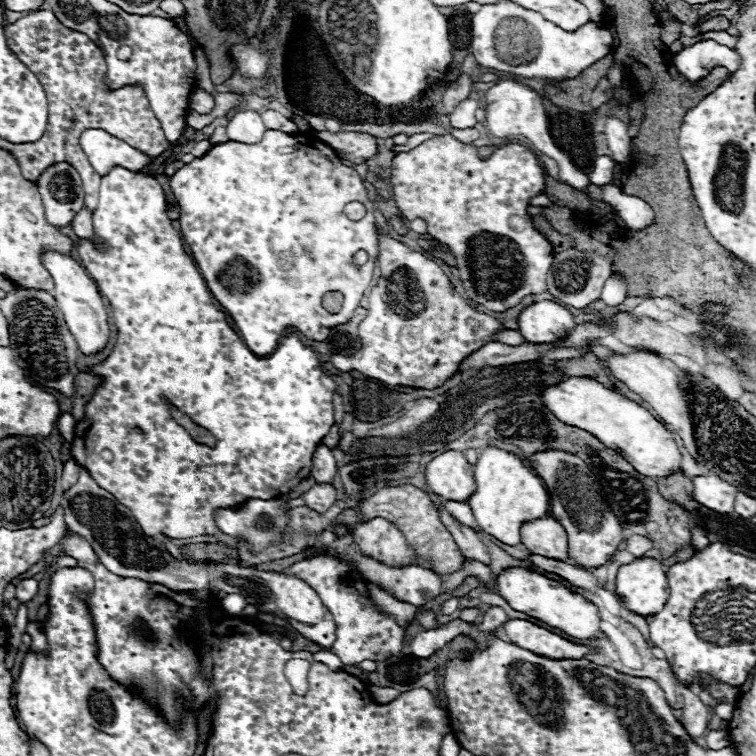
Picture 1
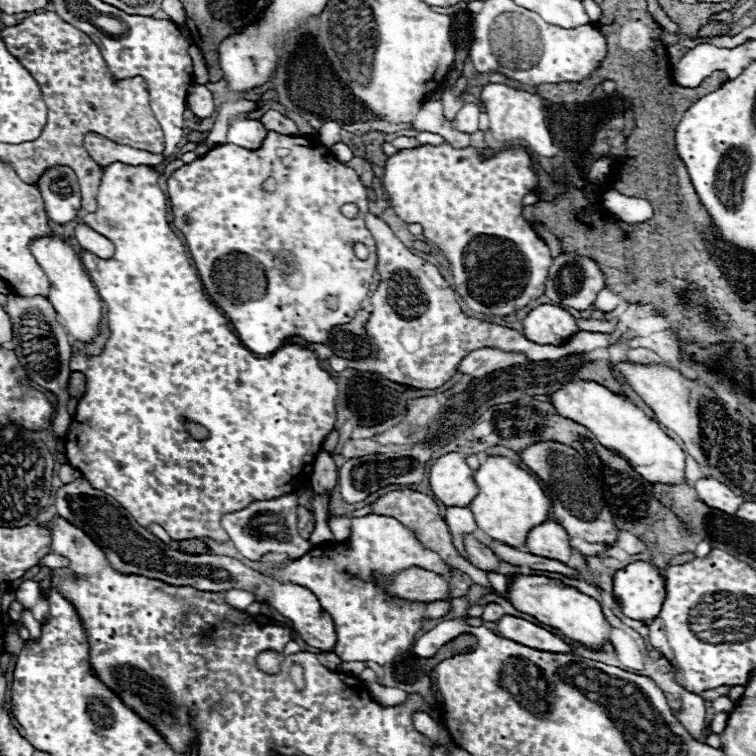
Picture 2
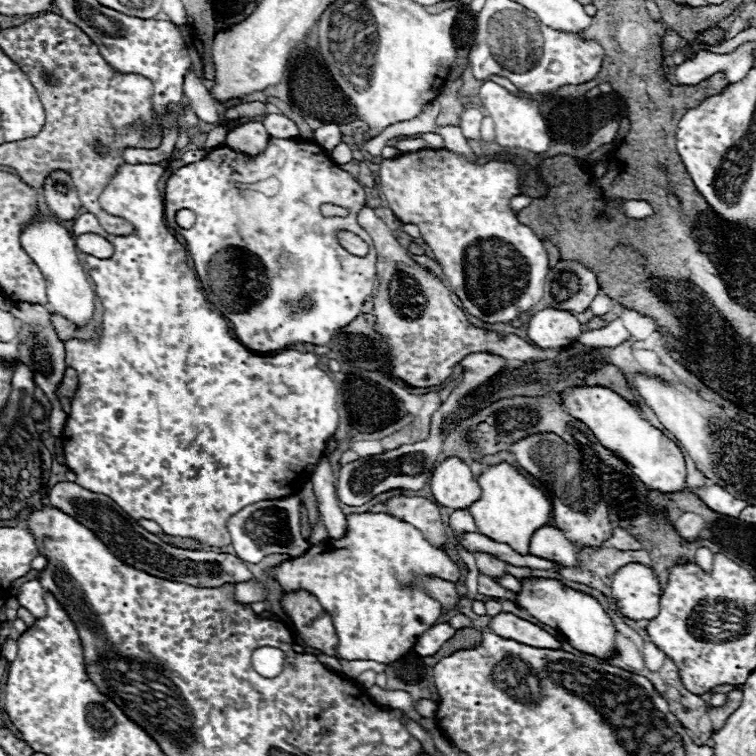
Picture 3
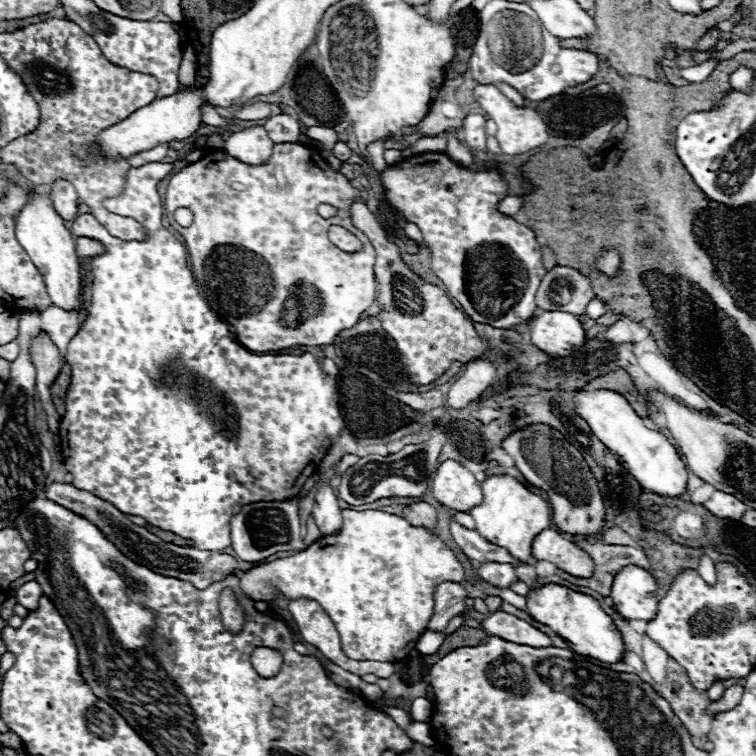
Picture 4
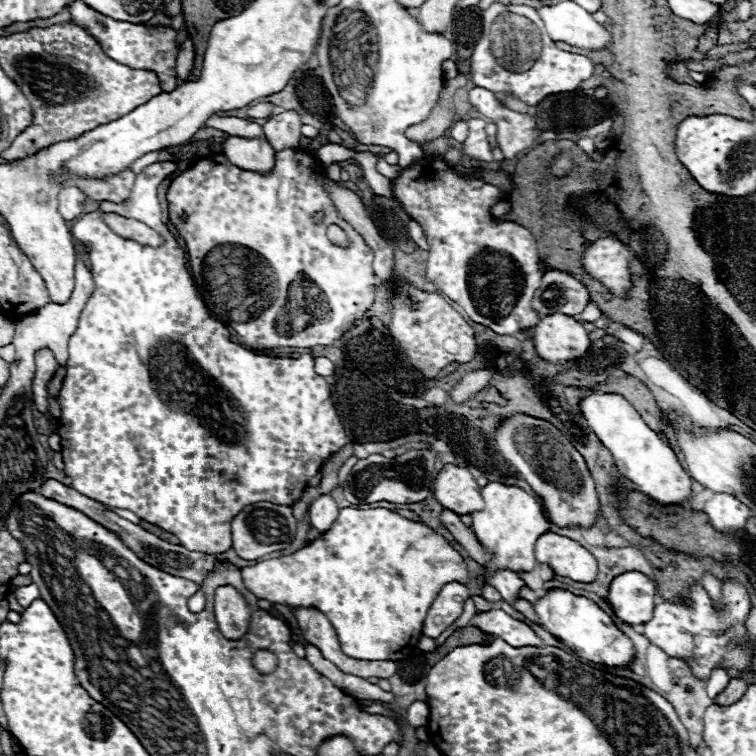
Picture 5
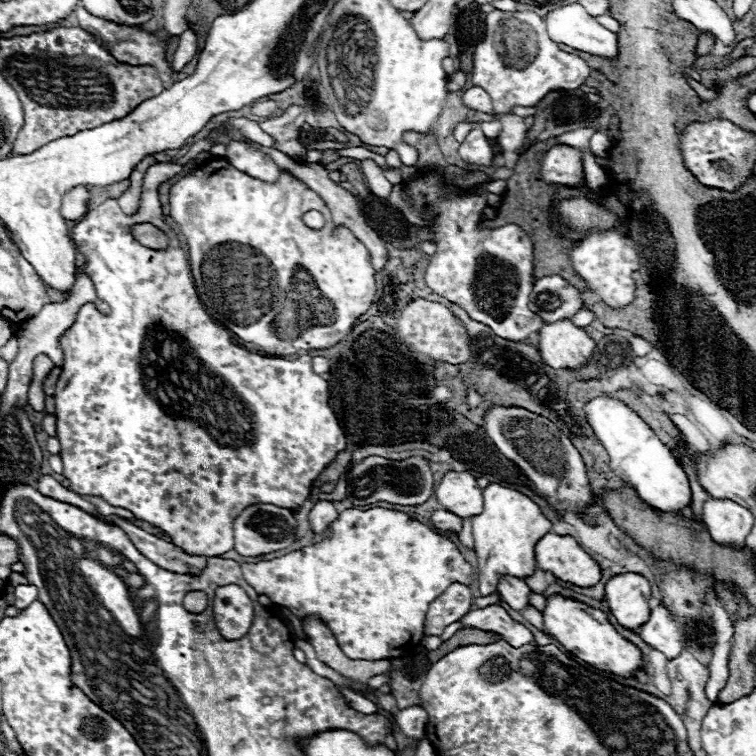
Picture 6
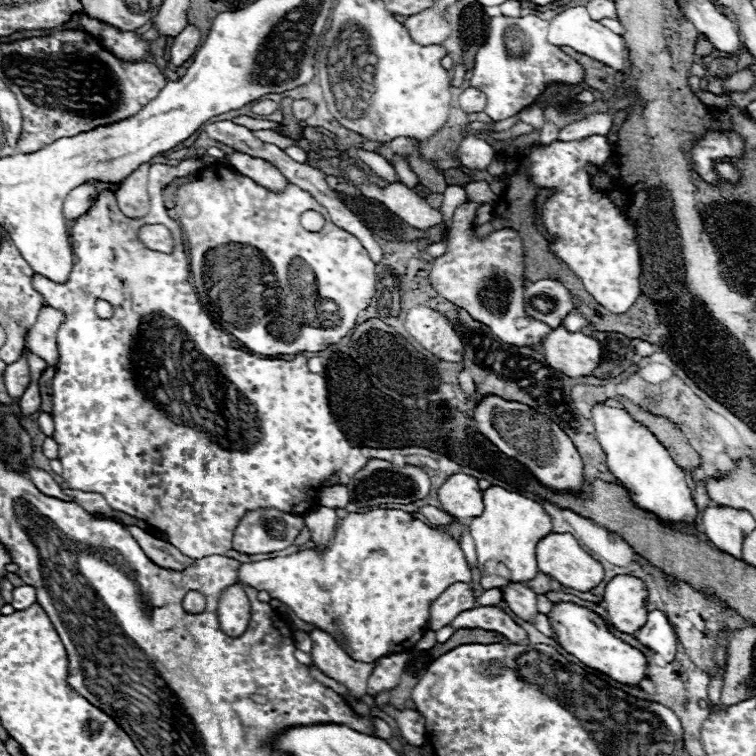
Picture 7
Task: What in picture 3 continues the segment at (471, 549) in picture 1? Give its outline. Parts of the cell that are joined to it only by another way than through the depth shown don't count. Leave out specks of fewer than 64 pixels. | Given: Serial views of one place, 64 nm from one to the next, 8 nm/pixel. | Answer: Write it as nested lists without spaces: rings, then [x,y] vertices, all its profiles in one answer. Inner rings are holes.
[[[474,552],[474,558],[476,558],[476,566],[482,574],[490,576],[490,578],[496,578],[496,576],[504,576],[504,566],[506,562],[498,560],[496,556],[492,554],[484,554],[484,552]]]

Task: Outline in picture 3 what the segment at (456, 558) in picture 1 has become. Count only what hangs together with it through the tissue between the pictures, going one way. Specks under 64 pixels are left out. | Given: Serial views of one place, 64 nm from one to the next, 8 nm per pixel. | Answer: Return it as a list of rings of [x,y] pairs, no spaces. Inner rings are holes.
[[[400,494],[400,496],[386,500],[384,506],[388,514],[400,518],[402,522],[416,526],[432,546],[446,550],[448,538],[446,538],[446,530],[444,530],[436,502],[422,498],[422,496]],[[478,574],[478,592],[484,596],[496,596],[496,598],[504,598],[504,600],[512,600],[516,598],[516,594],[512,590],[506,590],[502,586],[498,586],[492,578],[488,578],[486,574]]]

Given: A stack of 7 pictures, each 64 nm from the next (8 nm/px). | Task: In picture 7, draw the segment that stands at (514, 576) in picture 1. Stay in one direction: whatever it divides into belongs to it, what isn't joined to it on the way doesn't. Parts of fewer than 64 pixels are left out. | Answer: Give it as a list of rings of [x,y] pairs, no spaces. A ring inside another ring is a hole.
[[[556,602],[548,614],[550,626],[556,632],[558,644],[572,656],[576,656],[586,666],[604,672],[606,676],[622,682],[622,684],[640,684],[646,676],[646,658],[640,650],[616,638],[606,626],[604,618],[592,612],[590,608],[572,604],[572,602]]]

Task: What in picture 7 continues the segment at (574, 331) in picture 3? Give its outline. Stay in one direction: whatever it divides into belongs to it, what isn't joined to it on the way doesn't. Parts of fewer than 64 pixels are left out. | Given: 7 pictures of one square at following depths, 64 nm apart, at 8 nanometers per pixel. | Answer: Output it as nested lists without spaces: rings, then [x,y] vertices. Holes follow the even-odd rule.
[[[562,324],[552,328],[540,344],[546,362],[572,378],[590,376],[600,364],[600,344],[582,332],[568,332]]]

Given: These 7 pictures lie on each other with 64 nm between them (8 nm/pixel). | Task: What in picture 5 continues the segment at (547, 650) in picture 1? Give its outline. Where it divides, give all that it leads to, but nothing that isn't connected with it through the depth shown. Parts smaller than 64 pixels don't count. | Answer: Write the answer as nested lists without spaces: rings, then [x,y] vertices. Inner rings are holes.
[[[504,610],[478,612],[472,618],[474,626],[480,626],[486,634],[494,634],[508,642],[510,646],[544,646],[542,638],[524,622],[508,616]]]

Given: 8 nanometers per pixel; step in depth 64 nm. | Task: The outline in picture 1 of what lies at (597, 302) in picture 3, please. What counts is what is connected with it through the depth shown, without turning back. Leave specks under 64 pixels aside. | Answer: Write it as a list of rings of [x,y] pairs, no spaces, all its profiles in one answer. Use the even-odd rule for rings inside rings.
[[[612,274],[612,276],[608,278],[608,282],[604,284],[604,290],[602,290],[602,294],[600,294],[600,300],[602,300],[606,306],[610,306],[610,308],[622,304],[624,298],[626,298],[626,286],[628,286],[628,282],[626,282],[622,276]]]

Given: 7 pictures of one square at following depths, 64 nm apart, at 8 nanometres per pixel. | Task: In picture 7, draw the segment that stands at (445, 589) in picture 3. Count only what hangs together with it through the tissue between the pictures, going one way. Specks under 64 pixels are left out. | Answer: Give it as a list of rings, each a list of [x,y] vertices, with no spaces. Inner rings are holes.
[[[464,582],[452,584],[432,604],[430,620],[428,620],[428,630],[436,632],[442,626],[448,626],[452,622],[452,618],[456,618],[456,614],[460,614],[464,610],[470,610],[472,606],[476,606],[476,596],[474,596],[472,586],[464,584]]]

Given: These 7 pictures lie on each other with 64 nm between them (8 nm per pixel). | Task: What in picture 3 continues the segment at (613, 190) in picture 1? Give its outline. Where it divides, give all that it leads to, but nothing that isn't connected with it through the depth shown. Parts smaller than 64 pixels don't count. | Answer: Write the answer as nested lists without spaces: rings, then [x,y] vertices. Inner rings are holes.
[[[626,200],[620,204],[620,208],[628,218],[634,218],[634,220],[642,220],[652,214],[652,206],[644,200]]]

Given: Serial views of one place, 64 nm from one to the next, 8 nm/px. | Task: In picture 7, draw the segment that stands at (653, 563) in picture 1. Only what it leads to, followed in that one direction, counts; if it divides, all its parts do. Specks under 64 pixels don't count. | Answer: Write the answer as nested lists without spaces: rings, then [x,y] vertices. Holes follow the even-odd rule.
[[[620,574],[614,576],[606,584],[604,600],[602,600],[608,620],[614,628],[620,632],[636,632],[640,626],[644,626],[648,618],[648,588],[646,582],[630,576],[630,574]]]

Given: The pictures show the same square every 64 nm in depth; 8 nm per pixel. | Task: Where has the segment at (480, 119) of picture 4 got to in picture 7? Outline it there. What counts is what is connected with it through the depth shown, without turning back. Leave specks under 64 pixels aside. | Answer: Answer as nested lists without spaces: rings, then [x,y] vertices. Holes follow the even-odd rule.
[[[478,134],[466,136],[460,142],[458,152],[460,152],[462,166],[466,166],[466,168],[478,168],[478,170],[488,168],[490,162],[494,160],[494,156],[496,156],[496,150],[486,140],[480,140]]]

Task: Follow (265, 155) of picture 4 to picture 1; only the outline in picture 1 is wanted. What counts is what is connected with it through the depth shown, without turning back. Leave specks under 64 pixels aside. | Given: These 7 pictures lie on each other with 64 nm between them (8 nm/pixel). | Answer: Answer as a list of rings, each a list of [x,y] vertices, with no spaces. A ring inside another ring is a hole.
[[[242,110],[242,112],[236,112],[228,120],[226,132],[228,132],[228,140],[244,142],[244,144],[256,144],[264,136],[266,126],[264,126],[264,122],[262,122],[258,112]]]

